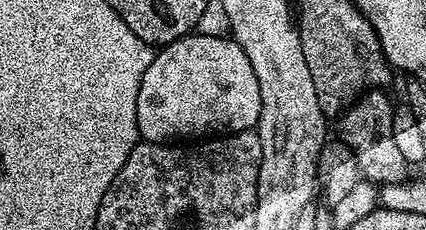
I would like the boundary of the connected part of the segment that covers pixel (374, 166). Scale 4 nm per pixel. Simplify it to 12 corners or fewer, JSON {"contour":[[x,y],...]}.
{"contour":[[360,94],[337,119],[360,176],[402,183],[409,171],[393,141],[393,103]]}

